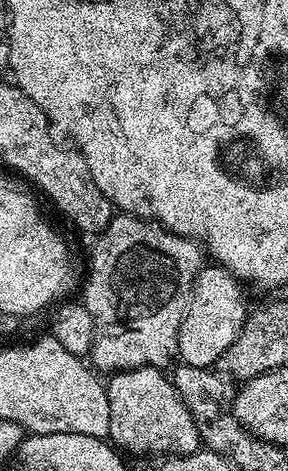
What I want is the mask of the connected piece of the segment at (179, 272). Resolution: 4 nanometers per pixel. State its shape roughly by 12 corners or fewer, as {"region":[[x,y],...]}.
{"region":[[112,214],[87,267],[100,372],[167,369],[204,248]]}

